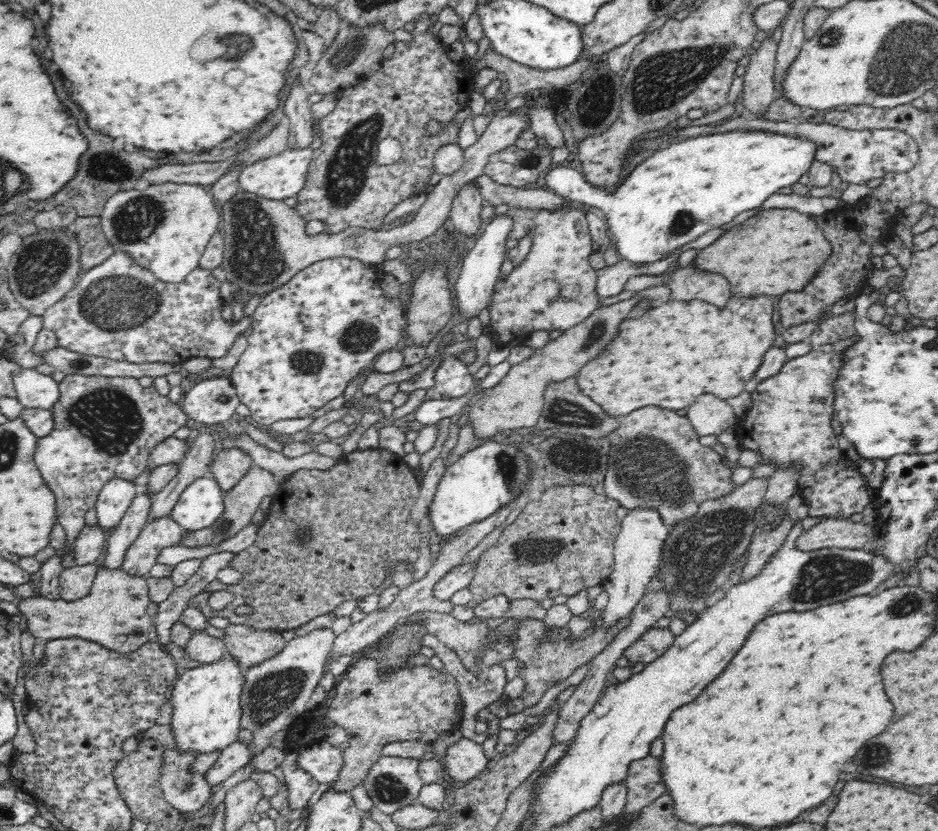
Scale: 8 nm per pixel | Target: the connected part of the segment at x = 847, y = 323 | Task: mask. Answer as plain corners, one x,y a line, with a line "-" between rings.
847,312
820,321
816,330
813,330
809,343
812,348
817,349
822,344
834,344
834,342
850,338
855,334
854,312

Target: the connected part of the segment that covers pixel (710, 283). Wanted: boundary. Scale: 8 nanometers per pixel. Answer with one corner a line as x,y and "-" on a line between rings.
693,261
685,268
679,268
672,272
667,285
670,288
670,296
674,300
706,300
706,302
722,308
730,298
730,284
724,280
724,276
702,271
694,265

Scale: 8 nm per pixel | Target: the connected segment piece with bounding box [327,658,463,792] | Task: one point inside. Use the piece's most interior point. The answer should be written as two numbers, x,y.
413,703

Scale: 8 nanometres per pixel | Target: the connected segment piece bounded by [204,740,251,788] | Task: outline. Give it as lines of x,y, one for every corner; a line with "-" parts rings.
239,740
231,742
221,750
221,754
218,756
218,760
214,762
214,766
204,773
206,779
208,779
208,785
211,788
224,782
236,770
248,764
250,760
250,750
246,742
239,742

